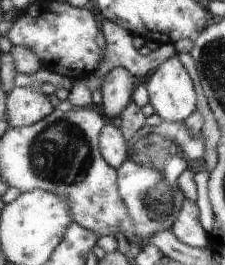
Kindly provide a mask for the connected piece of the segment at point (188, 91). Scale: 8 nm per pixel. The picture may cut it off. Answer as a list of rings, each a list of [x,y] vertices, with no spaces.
[[[178,54],[156,67],[146,81],[149,103],[163,122],[182,123],[196,109],[196,93]]]

